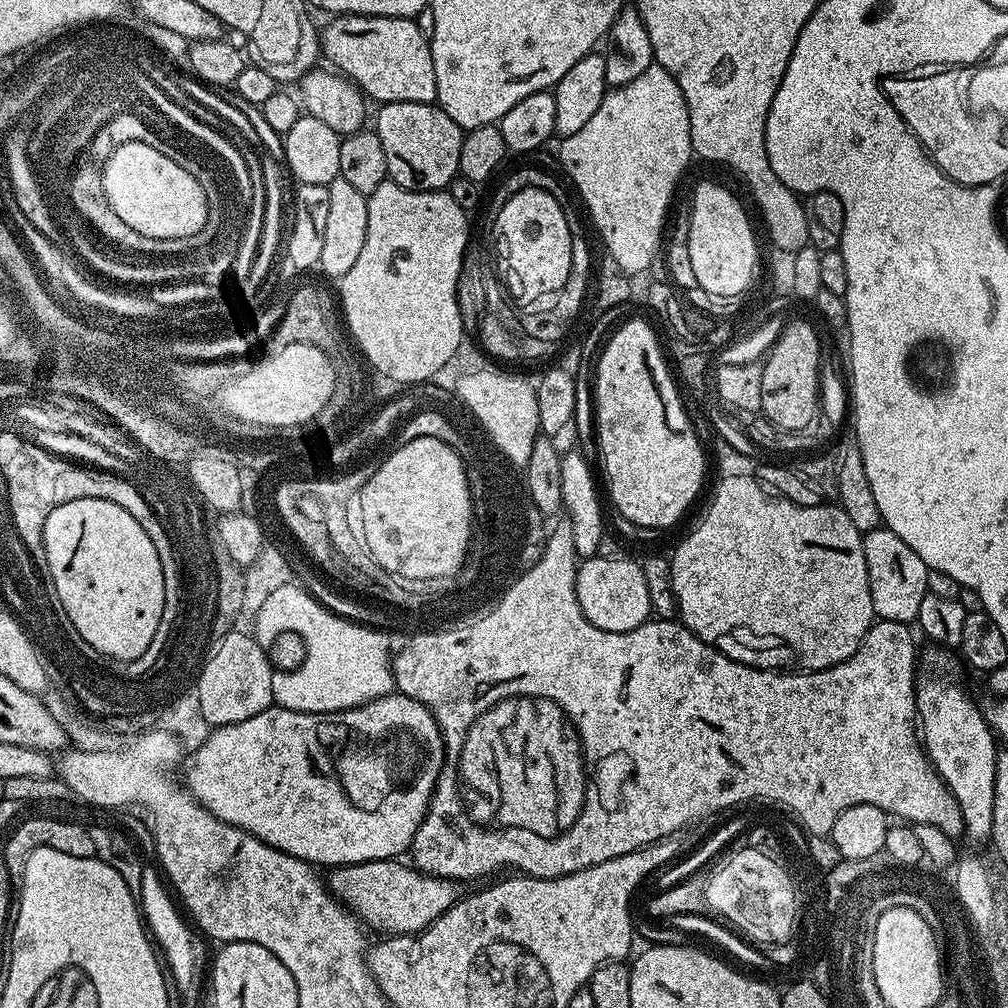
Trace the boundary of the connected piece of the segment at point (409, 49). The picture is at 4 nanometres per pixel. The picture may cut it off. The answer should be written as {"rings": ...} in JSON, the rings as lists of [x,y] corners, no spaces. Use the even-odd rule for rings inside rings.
{"rings":[[[336,14],[328,25],[323,25],[320,32],[320,46],[323,59],[337,73],[353,81],[365,97],[376,99],[380,104],[390,102],[422,102],[431,104],[435,101],[438,82],[434,78],[434,58],[430,40],[423,36],[415,19],[407,16],[353,16]]]}

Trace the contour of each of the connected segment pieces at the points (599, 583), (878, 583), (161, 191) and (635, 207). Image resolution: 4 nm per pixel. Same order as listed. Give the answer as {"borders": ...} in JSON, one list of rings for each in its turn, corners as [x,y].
{"borders":[[[[594,555],[579,561],[574,572],[578,606],[582,606],[582,614],[594,626],[607,632],[629,632],[642,626],[653,615],[646,574],[633,560],[618,561]]],[[[881,526],[863,533],[864,553],[866,554],[866,570],[870,578],[870,598],[874,602],[874,610],[877,617],[890,622],[902,622],[911,625],[918,614],[918,606],[922,606],[922,598],[928,592],[929,569],[886,526]]],[[[143,139],[128,140],[125,144],[120,144],[112,152],[112,157],[108,161],[103,161],[104,196],[110,202],[114,214],[122,218],[138,234],[150,234],[150,238],[186,238],[191,236],[196,238],[204,227],[200,220],[204,218],[204,200],[207,196],[200,196],[200,188],[192,184],[192,176],[184,176],[176,164],[169,160],[164,160],[164,154],[160,153],[154,146],[145,143]]],[[[652,63],[642,74],[638,74],[638,78],[634,78],[634,82],[626,82],[621,88],[611,89],[605,95],[602,106],[598,106],[597,112],[590,117],[590,122],[586,122],[578,134],[563,137],[559,143],[560,164],[565,174],[572,179],[571,187],[580,191],[604,239],[606,252],[613,256],[624,273],[647,273],[650,269],[648,267],[658,260],[662,248],[662,237],[666,232],[664,215],[668,212],[672,191],[680,175],[687,170],[688,159],[694,156],[690,138],[690,114],[678,82],[663,66]]]]}

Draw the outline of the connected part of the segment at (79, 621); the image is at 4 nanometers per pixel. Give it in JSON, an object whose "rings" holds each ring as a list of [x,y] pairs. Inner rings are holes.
{"rings":[[[80,500],[80,504],[68,504],[68,508],[60,508],[60,512],[50,512],[52,520],[48,521],[48,533],[44,535],[48,539],[48,560],[52,560],[52,576],[56,576],[55,589],[58,590],[58,597],[62,600],[62,607],[74,622],[74,630],[94,646],[104,656],[110,659],[135,661],[148,652],[148,647],[154,639],[155,631],[158,630],[160,622],[160,600],[164,600],[164,588],[160,588],[160,564],[156,564],[156,552],[152,552],[152,544],[144,537],[144,532],[124,516],[119,508],[112,508],[112,504],[100,504],[100,500]]]}

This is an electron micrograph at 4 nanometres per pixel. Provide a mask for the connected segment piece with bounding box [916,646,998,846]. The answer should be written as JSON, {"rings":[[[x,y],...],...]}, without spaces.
{"rings":[[[932,646],[922,656],[922,672],[916,683],[916,713],[920,725],[920,736],[925,755],[935,766],[936,772],[944,780],[944,784],[955,794],[962,813],[962,825],[966,828],[966,838],[974,846],[988,844],[993,830],[994,777],[997,773],[998,742],[995,733],[988,725],[987,717],[982,708],[972,700],[971,696],[956,682],[944,677],[952,668],[952,660],[943,647]]]}

